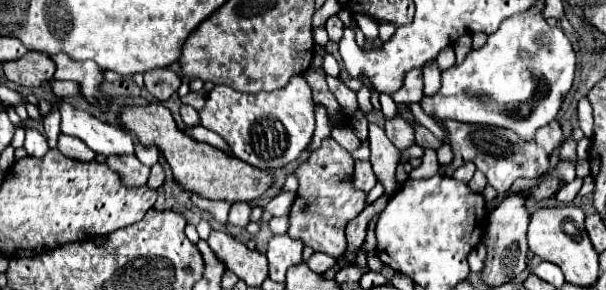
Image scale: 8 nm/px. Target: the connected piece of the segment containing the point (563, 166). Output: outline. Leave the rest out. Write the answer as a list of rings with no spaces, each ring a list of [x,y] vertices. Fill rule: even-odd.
[[[560,161],[554,170],[546,174],[546,178],[556,178],[561,176],[565,183],[570,183],[576,177],[575,162]]]

